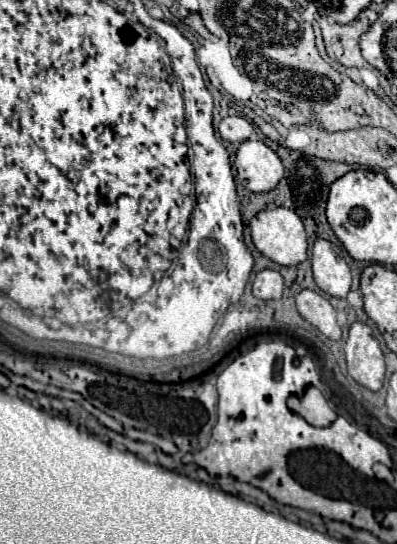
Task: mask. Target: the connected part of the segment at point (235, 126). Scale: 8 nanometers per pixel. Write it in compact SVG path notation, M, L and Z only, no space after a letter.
M227 115L221 123L219 123L219 133L225 141L231 143L241 143L245 139L249 139L253 135L253 125L237 115Z

